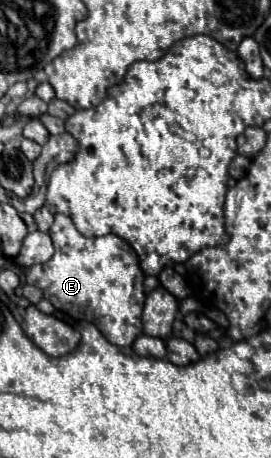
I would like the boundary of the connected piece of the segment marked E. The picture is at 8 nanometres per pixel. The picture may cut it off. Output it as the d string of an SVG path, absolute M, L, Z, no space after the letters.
M55 215L49 229L55 245L55 255L41 265L33 265L25 271L25 281L43 289L45 299L71 317L77 319L77 308L85 307L87 319L95 323L101 333L115 345L131 345L135 337L143 335L141 313L143 313L143 281L145 275L139 267L139 257L131 245L119 235L83 237L71 217Z

